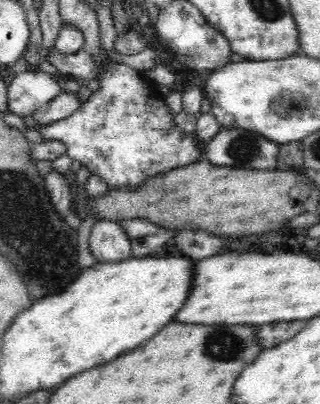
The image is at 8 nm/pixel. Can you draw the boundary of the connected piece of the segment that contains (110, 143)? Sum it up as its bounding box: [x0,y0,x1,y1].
[41,64,205,189]

